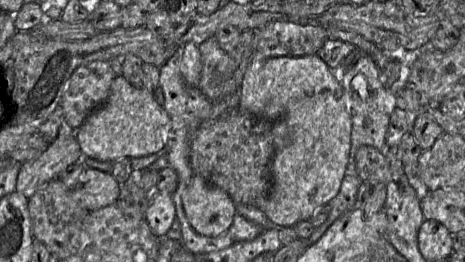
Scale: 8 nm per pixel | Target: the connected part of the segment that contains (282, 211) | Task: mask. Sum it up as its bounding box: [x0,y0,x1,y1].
[239,53,352,227]

